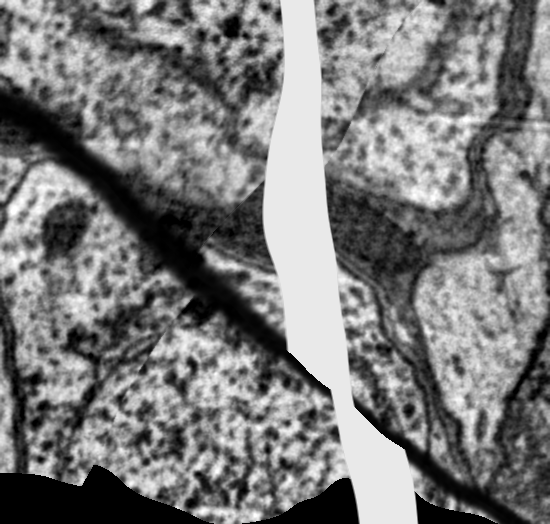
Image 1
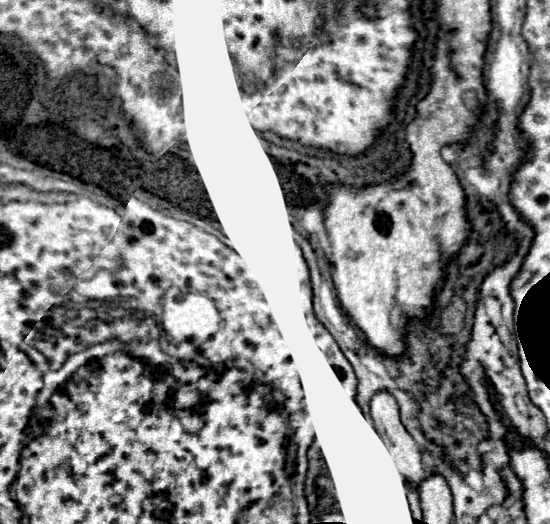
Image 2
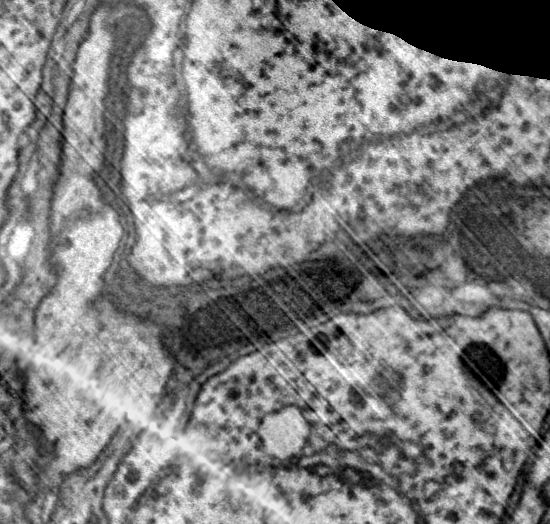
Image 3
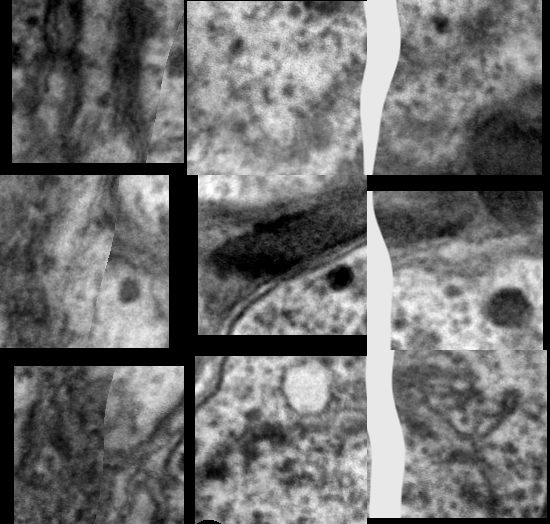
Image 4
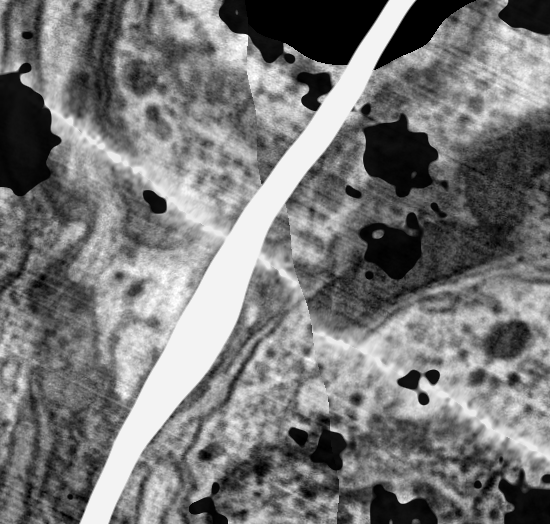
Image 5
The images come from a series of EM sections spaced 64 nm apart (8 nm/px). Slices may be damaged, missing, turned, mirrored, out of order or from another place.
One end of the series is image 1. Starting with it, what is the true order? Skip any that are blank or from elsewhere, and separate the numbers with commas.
1, 3, 4, 2, 5

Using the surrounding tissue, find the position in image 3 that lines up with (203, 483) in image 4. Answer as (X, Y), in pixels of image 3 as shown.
(149, 506)

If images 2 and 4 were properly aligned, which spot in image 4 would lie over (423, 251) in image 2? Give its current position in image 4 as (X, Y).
(86, 281)

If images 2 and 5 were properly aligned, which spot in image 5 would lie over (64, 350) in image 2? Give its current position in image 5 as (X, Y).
(455, 473)

